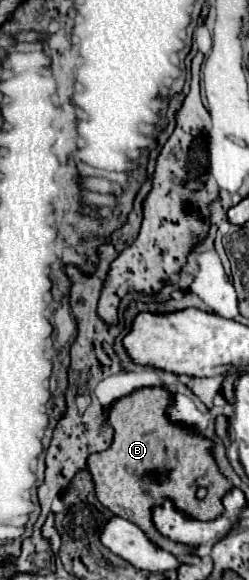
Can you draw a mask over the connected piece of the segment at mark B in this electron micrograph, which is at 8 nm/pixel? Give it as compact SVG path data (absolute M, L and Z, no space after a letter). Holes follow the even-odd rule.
M142 387L114 401L108 413L108 423L114 429L112 445L106 451L92 453L86 465L94 481L96 497L104 507L108 507L114 515L138 525L144 531L144 535L160 549L176 555L176 559L180 561L186 561L190 549L162 537L152 525L152 517L150 517L152 505L158 499L170 497L178 509L194 515L196 519L208 521L222 513L222 495L232 485L218 471L216 461L210 455L210 443L200 435L196 435L194 431L168 421L166 407L170 403L170 397L172 393L164 387ZM154 469L168 471L166 483L152 483L150 471ZM138 477L144 481L144 485L140 487L138 487ZM200 487L208 491L204 499L196 497L196 491ZM144 489L148 489L150 493L142 493Z

